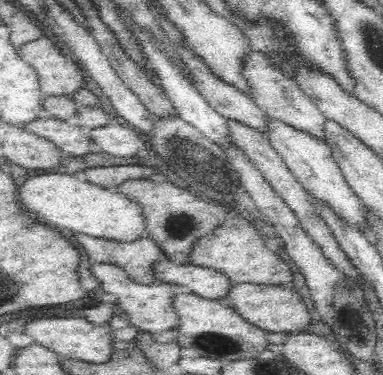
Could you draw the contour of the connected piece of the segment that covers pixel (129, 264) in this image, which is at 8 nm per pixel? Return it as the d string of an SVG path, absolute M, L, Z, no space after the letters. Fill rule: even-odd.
M75 234L92 264L116 265L125 270L135 282L151 285L160 282L155 268L168 260L167 254L150 237L127 243Z

